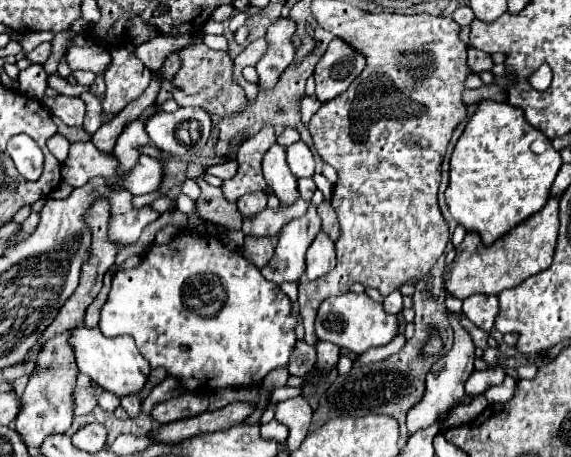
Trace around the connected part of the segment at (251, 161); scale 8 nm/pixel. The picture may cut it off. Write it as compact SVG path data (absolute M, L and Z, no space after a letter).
M265 125L253 139L247 139L239 151L235 161L239 163L239 169L235 173L233 179L223 181L221 191L225 195L227 201L235 203L241 195L245 193L255 193L255 191L265 191L265 193L273 193L265 179L263 179L263 171L261 171L261 159L263 153L277 141L275 129L273 125Z

